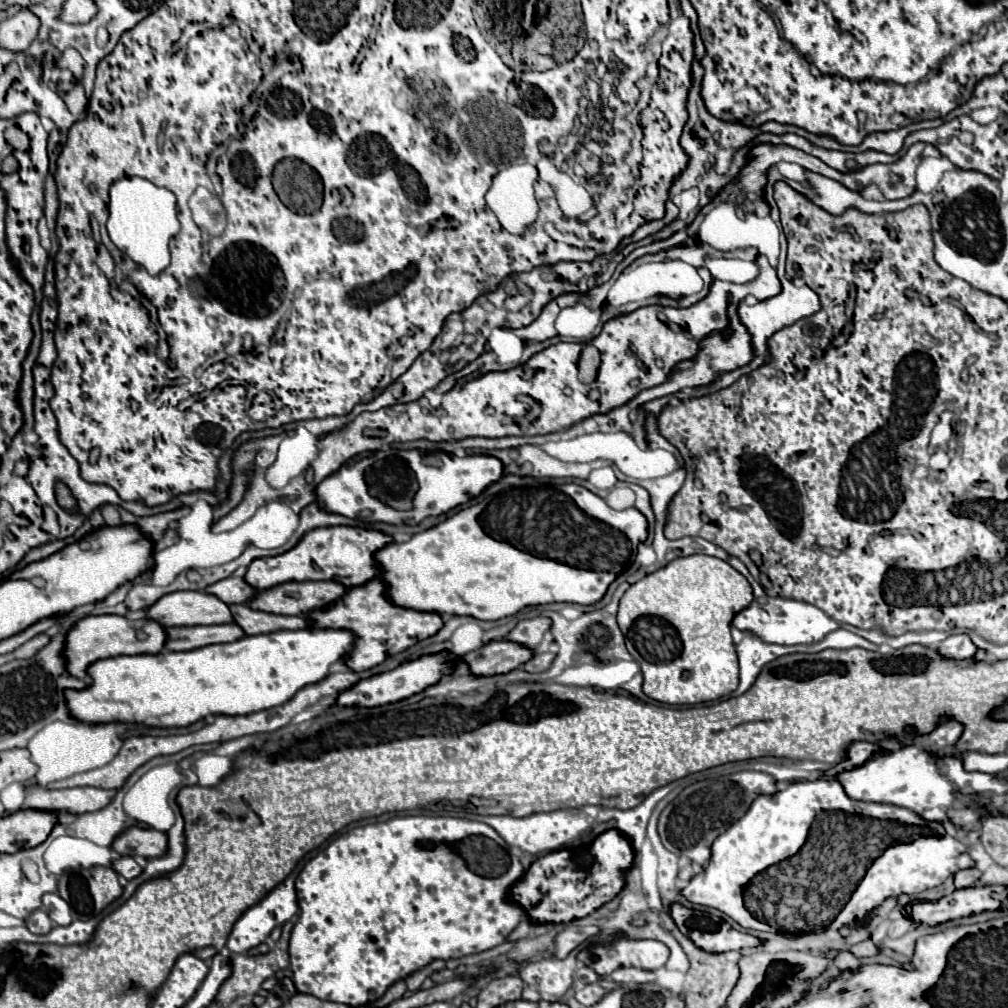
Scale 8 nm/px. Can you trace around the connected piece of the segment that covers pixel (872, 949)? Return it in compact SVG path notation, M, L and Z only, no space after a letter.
M862 941L862 943L858 943L858 945L852 945L850 951L852 951L856 957L870 957L870 955L876 955L876 953L878 953L878 949L876 949L876 945L874 945L872 941Z

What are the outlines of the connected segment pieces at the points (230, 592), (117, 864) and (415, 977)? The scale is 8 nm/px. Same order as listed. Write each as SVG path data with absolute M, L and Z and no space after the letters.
M226 577L226 579L206 587L206 593L212 593L218 599L222 599L224 603L232 605L232 603L248 603L250 599L254 599L254 595L258 591L254 587L250 587L242 577Z
M122 857L122 859L114 861L114 871L130 881L142 873L142 867L132 857Z
M436 960L427 965L424 969L413 973L405 979L407 989L411 992L416 992L421 988L421 985L425 979L435 971L444 969L446 967L446 962L443 960Z

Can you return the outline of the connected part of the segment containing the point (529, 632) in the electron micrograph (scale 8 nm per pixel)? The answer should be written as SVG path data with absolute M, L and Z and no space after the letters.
M546 617L524 619L508 633L506 639L512 643L522 643L522 647L530 647L530 651L536 651L548 629L550 629L550 619Z

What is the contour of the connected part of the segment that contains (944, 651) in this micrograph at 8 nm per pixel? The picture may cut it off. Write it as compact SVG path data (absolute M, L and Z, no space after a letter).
M952 635L938 645L938 655L944 659L970 659L978 649L968 635Z

